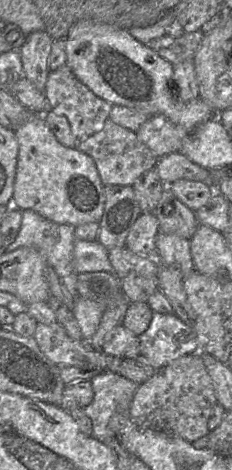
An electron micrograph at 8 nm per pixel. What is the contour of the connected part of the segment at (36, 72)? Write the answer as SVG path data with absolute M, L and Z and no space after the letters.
M36 31L26 36L20 47L23 73L39 90L45 93L49 75L48 58L53 40L45 31Z

